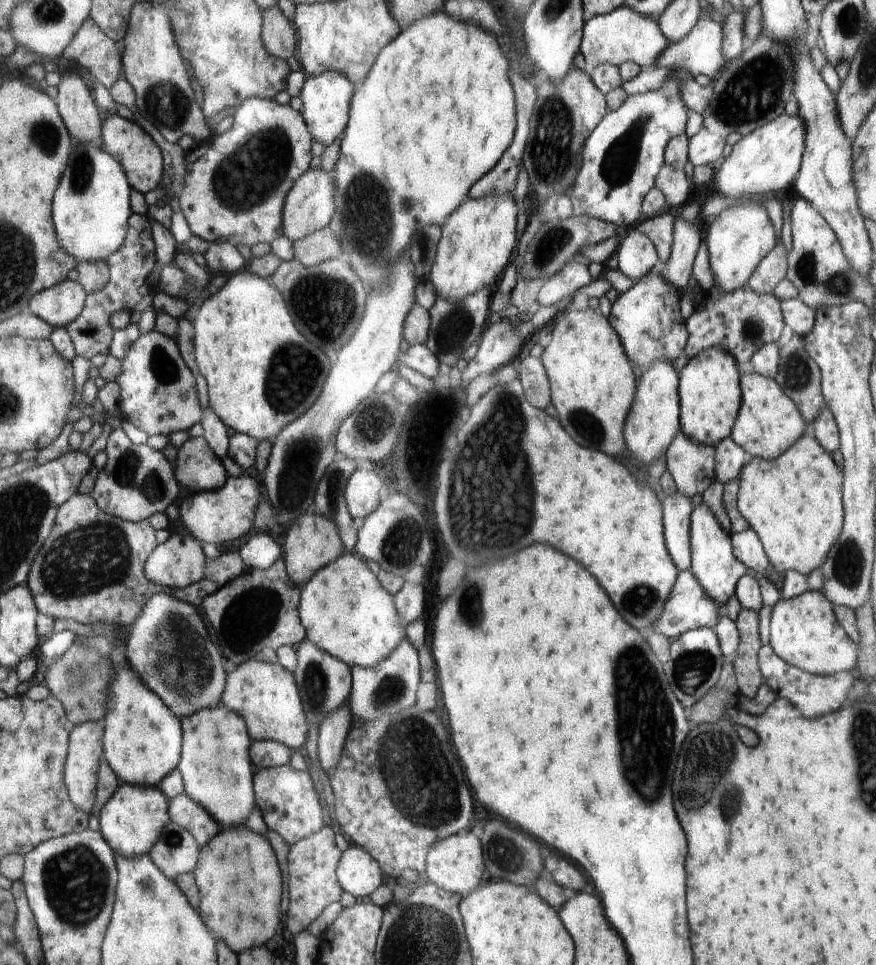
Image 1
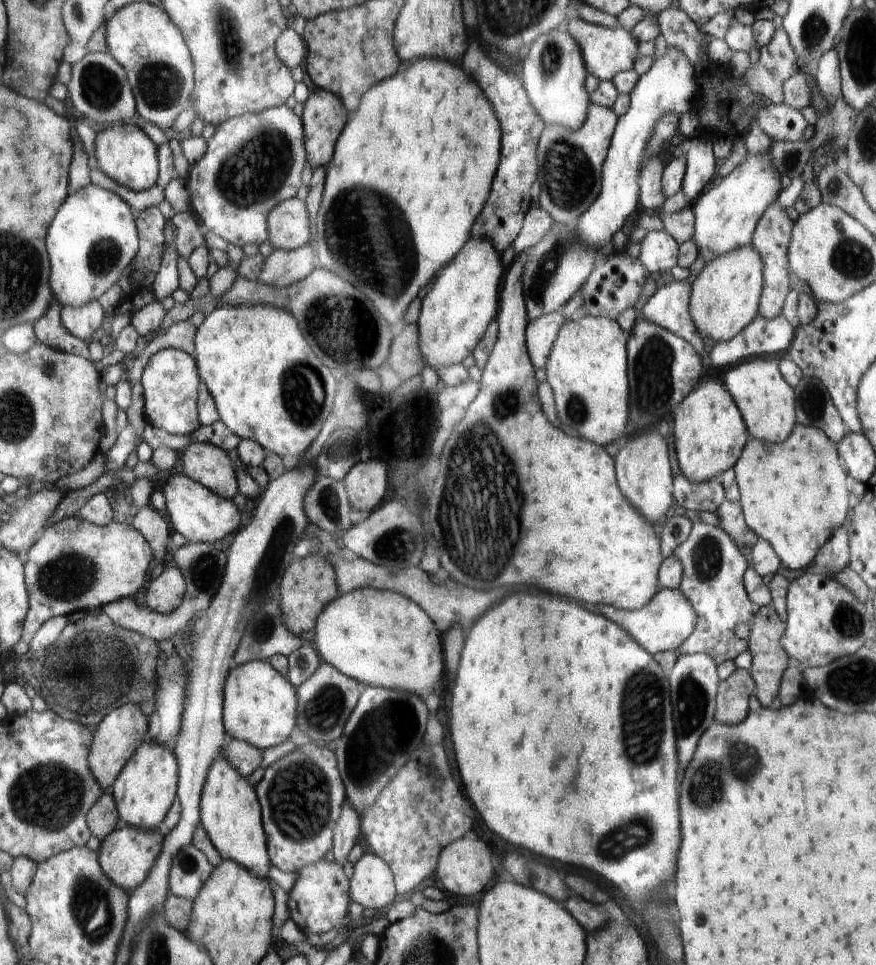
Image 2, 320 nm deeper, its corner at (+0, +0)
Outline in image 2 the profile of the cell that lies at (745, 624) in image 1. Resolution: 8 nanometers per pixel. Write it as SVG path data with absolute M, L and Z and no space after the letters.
M770 604L758 608L758 612L753 618L747 645L752 658L749 672L756 686L756 698L758 698L762 707L769 707L778 695L781 689L782 676L791 662L791 658L786 656L786 652L781 645L783 635L785 635L785 621L778 616L774 606Z

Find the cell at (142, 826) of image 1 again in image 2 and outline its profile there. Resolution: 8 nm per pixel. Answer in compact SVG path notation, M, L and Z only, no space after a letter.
M121 823L113 832L100 842L98 850L98 861L102 872L106 874L120 888L132 893L137 890L145 880L149 878L150 872L157 863L164 846L165 837L160 830L142 830L138 826L129 826Z

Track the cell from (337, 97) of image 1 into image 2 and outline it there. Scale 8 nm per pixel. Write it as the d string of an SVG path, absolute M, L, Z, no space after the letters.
M319 90L308 96L302 120L306 120L306 152L312 170L329 166L340 132L348 120L346 108L338 96Z

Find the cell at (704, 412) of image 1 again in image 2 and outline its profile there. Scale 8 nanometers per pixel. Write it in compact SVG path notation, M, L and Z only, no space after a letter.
M712 378L696 384L693 392L682 400L682 408L674 412L674 449L679 471L690 478L690 482L707 482L733 468L740 459L740 452L748 440L745 420L730 396Z

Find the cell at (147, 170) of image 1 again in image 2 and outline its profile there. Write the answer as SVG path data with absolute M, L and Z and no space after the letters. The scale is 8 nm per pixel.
M124 124L113 126L98 132L96 136L97 168L111 179L126 186L135 192L149 191L157 183L158 158L156 158L156 146L150 142L150 138L136 126Z

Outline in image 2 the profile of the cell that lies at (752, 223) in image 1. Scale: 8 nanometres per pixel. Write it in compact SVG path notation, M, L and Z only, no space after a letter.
M753 244L708 262L697 276L690 296L690 316L700 337L726 342L740 334L758 314L763 284L763 259Z

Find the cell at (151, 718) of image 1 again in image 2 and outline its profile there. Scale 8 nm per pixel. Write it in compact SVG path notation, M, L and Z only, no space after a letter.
M148 738L143 741L111 787L121 823L142 830L159 830L176 798L176 780L180 780L180 766L174 750Z

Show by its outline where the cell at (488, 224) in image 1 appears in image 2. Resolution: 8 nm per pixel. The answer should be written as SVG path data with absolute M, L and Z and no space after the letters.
M470 236L465 247L421 298L418 318L420 352L424 363L434 370L446 364L462 364L481 343L482 336L498 312L498 288L502 280L502 256L488 238L475 240Z

